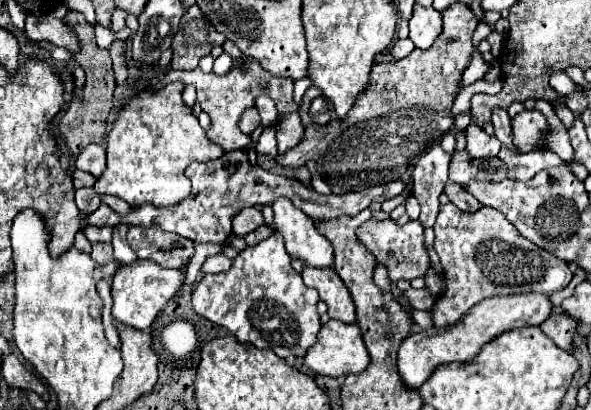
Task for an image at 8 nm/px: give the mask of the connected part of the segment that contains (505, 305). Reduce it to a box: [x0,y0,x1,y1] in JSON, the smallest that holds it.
[398,294,552,390]

